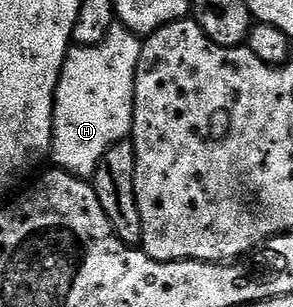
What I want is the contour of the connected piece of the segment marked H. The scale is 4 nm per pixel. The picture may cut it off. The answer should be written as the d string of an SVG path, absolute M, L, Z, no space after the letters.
M116 22L100 46L74 46L66 55L54 97L54 144L52 162L57 169L78 178L93 179L104 156L118 142L127 141L134 129L134 85L143 41Z

